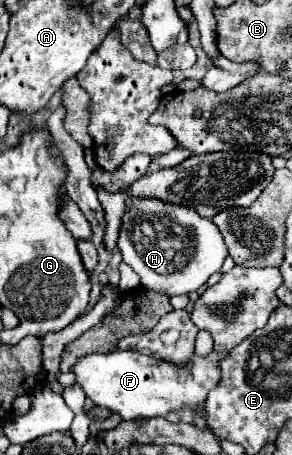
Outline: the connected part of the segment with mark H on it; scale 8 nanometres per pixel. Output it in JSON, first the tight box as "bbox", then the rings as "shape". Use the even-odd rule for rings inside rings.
{"bbox":[117,199,227,295],"shape":[[[133,199],[129,209],[123,217],[123,227],[117,241],[119,251],[123,253],[123,261],[131,265],[131,269],[141,277],[141,285],[145,289],[165,293],[165,295],[183,295],[197,291],[207,283],[207,279],[217,273],[227,257],[227,247],[223,241],[223,235],[219,229],[211,223],[211,219],[201,217],[197,211],[189,207],[179,207],[171,203],[163,203],[157,199]],[[143,215],[159,215],[169,217],[171,221],[179,221],[181,227],[187,231],[187,237],[193,245],[191,251],[185,251],[187,255],[177,255],[175,241],[173,239],[157,239],[157,237],[143,237]]]}

